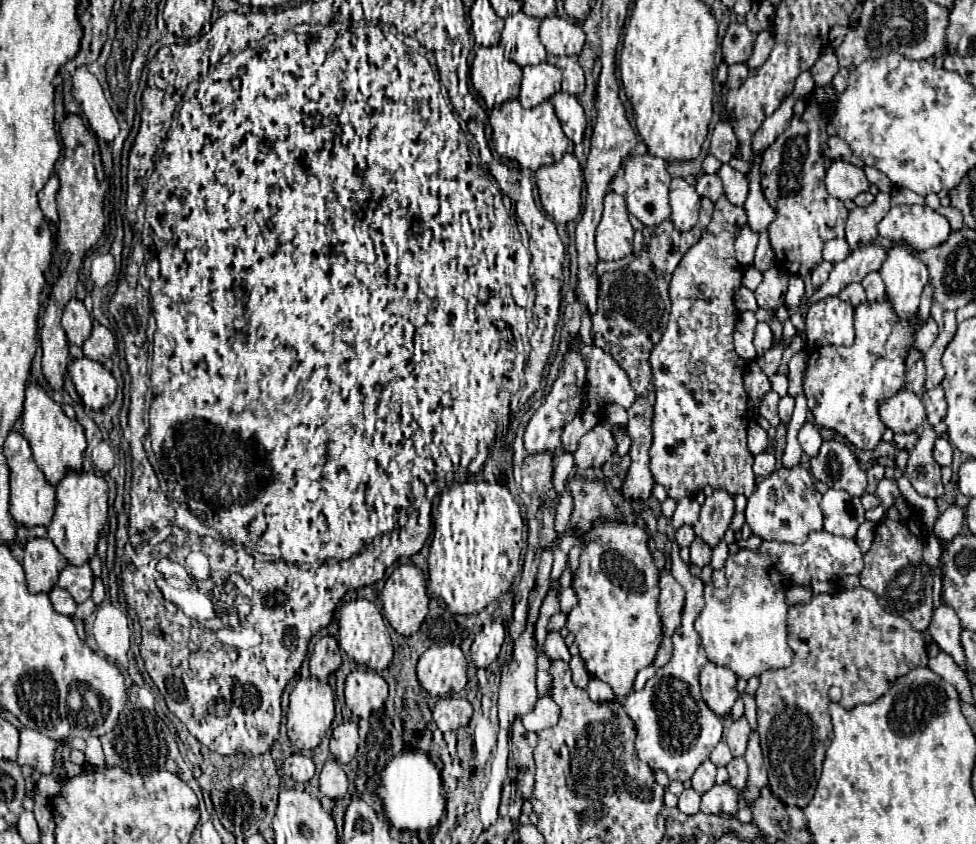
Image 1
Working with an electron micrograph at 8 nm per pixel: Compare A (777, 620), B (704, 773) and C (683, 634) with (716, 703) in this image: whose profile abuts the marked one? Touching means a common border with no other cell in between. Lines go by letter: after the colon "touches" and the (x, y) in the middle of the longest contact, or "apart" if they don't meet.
A: touches (725, 666)
B: apart
C: touches (702, 694)

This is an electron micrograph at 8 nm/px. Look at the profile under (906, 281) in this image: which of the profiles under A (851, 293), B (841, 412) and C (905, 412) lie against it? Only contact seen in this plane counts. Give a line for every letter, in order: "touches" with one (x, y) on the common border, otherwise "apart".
A: apart
B: touches (896, 312)
C: apart

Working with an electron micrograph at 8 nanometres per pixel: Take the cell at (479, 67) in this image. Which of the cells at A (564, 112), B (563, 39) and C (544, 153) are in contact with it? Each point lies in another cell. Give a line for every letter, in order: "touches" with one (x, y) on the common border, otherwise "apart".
A: apart
B: apart
C: touches (502, 103)

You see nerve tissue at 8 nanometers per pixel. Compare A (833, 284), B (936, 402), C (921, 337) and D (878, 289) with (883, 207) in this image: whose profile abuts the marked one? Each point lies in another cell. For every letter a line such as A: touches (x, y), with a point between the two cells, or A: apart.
A: touches (861, 247)
B: apart
C: apart
D: apart

